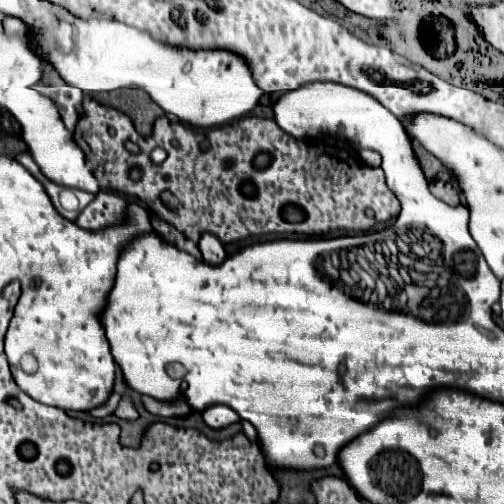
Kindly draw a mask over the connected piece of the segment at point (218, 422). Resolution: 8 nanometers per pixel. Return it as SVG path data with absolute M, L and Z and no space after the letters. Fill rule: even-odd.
M216 404L216 406L206 408L206 410L202 412L202 418L204 418L204 422L206 422L208 426L212 426L212 428L224 428L224 426L228 426L228 424L240 420L240 416L238 416L236 412L232 412L232 410L230 410L228 406L224 406L224 404Z

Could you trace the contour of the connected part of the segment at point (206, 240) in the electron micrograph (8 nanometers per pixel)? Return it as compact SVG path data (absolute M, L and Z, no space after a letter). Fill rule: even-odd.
M204 234L200 238L200 252L202 252L202 258L206 264L210 266L218 266L220 262L224 262L226 258L226 252L224 252L224 246L220 244L220 240L212 234Z

